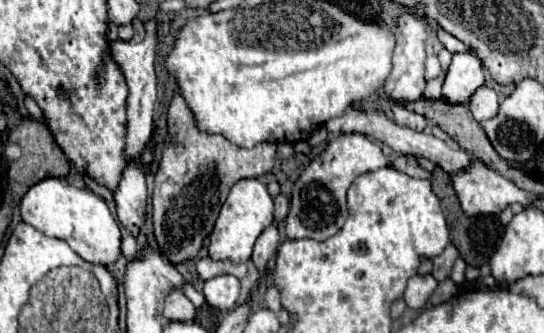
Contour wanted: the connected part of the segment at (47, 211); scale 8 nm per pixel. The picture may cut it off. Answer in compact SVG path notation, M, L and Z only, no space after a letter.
M62 178L36 182L20 200L22 220L50 238L64 240L78 256L94 264L112 264L120 256L120 226L106 202L88 188L76 188Z

